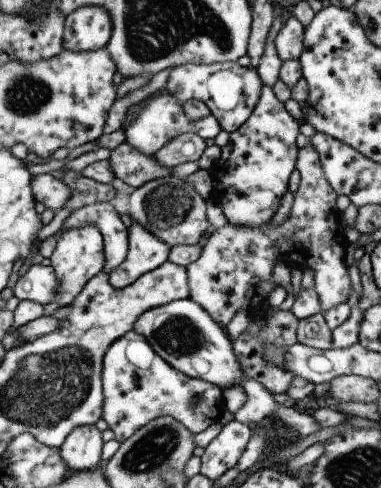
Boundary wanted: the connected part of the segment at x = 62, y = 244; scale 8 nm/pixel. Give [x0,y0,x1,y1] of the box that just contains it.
[44,224,106,316]

